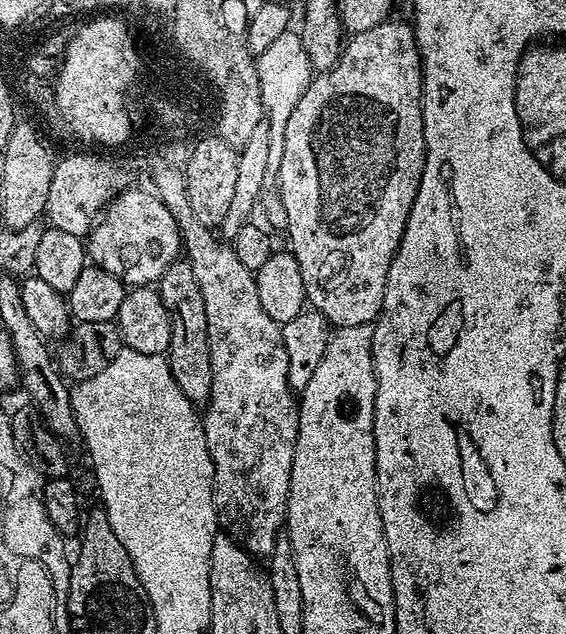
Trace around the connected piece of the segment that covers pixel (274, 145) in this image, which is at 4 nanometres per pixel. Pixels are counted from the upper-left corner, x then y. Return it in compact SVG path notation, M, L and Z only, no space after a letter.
M296 30L283 32L264 52L259 53L255 61L258 82L261 83L261 102L270 134L270 166L266 166L266 178L275 181L282 162L282 146L286 134L286 122L290 122L290 114L294 114L294 106L298 106L298 98L308 89L314 75L310 58L306 54L306 46L302 46L300 33Z

